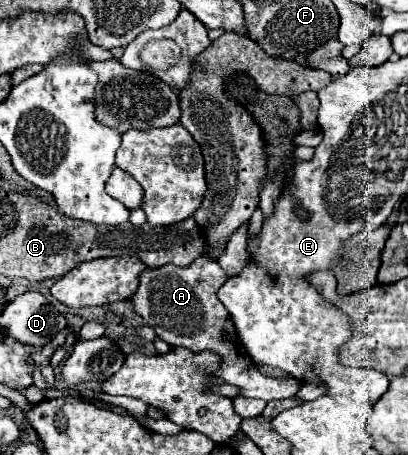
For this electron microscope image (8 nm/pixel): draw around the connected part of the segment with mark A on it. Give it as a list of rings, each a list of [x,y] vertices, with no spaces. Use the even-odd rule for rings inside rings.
[[[200,256],[190,266],[174,266],[166,264],[160,268],[146,268],[140,274],[140,284],[136,294],[130,298],[134,312],[138,312],[148,326],[152,326],[164,342],[172,346],[186,348],[190,352],[214,352],[220,358],[220,366],[214,376],[226,384],[238,388],[238,396],[246,398],[260,398],[260,400],[280,400],[280,398],[294,398],[296,392],[302,388],[302,382],[294,378],[274,378],[264,376],[258,366],[248,358],[248,352],[242,348],[232,316],[226,312],[224,304],[218,300],[216,292],[226,282],[224,270],[210,258]]]

